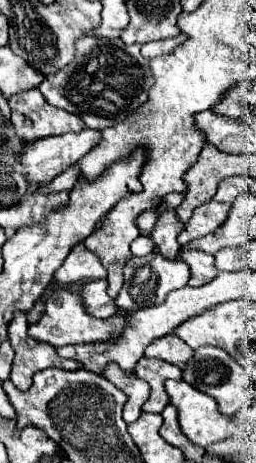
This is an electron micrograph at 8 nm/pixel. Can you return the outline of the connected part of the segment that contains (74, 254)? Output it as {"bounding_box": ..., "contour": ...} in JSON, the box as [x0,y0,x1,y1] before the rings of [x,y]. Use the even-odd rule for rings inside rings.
{"bounding_box":[55,242,107,292],"contour":[[[79,242],[71,250],[69,258],[55,272],[55,282],[73,292],[79,292],[81,286],[85,286],[85,282],[93,282],[93,280],[101,280],[101,278],[107,278],[107,272],[103,268],[101,260],[97,258],[97,254],[87,250],[83,242]]]}

